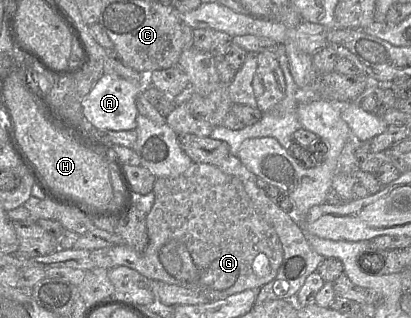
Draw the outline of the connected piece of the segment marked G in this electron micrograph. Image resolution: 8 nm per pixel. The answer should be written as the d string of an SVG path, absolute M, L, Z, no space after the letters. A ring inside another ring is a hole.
M193 162L191 166L181 175L174 178L160 177L155 179L153 186L154 204L146 214L146 228L148 233L148 245L143 252L138 252L128 245L114 245L90 251L90 257L96 267L111 269L117 266L129 267L150 280L157 280L168 284L174 284L206 299L207 302L224 299L230 295L250 290L259 289L273 280L283 262L283 248L279 237L271 224L269 224L254 208L242 181L236 177L222 172L217 166Z

